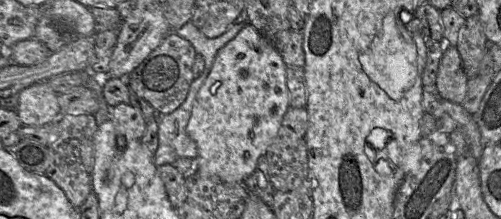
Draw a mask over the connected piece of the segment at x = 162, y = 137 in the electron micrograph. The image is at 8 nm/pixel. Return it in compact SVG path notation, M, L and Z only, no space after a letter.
M202 74L193 80L184 102L175 111L159 116L158 146L153 156L156 168L173 164L179 158L195 160L198 156L197 145L187 134L186 126L195 98L205 81L201 77Z

